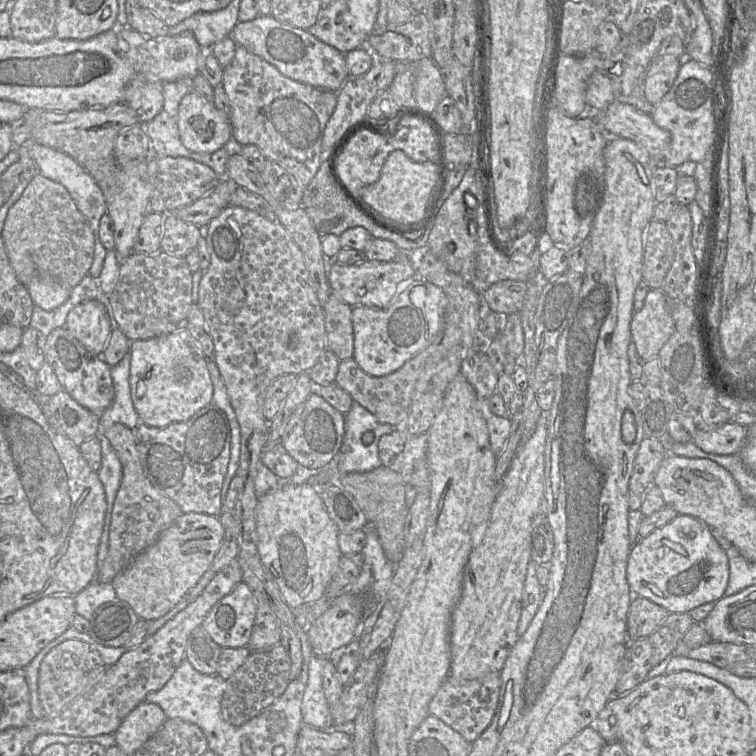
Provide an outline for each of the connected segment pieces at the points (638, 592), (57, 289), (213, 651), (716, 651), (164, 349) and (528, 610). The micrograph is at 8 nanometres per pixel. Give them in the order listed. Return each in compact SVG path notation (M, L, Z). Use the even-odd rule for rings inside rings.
M678 515L633 544L627 563L627 580L635 596L649 599L671 614L688 613L703 604L716 603L724 597L729 580L728 558L712 536L710 527L692 516Z
M35 278L27 286L34 305L50 311L67 301L72 288L52 278Z
M199 626L187 640L185 657L198 672L217 675L221 651L222 648Z
M680 640L672 655L709 662L720 668L728 668L734 663L750 660L747 646L723 642L710 642L691 649Z
M187 329L130 342L130 393L140 423L162 428L190 419L213 402L207 359Z
M530 561L527 568L523 589L521 615L517 627L518 636L525 633L543 599L544 588L537 579L537 567L538 564Z

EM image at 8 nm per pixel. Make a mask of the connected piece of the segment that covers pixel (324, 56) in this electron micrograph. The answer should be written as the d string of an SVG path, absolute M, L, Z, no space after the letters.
M271 14L238 22L231 32L231 37L237 45L258 55L276 67L282 75L297 82L337 92L349 78L345 54L323 43L307 30L284 24Z

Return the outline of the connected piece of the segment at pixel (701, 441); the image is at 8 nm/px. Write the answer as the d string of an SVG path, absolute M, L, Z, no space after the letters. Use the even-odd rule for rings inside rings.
M727 422L714 429L697 429L692 442L710 454L734 455L745 445L747 434L748 427Z

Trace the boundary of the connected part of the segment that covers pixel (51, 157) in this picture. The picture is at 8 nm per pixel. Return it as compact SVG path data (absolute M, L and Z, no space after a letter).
M35 142L29 144L29 153L37 167L37 172L42 176L62 184L69 192L71 198L81 214L88 220L94 235L94 258L89 269L89 276L99 279L107 250L102 245L99 237L99 224L101 217L107 213L107 206L102 190L94 179L69 155Z

